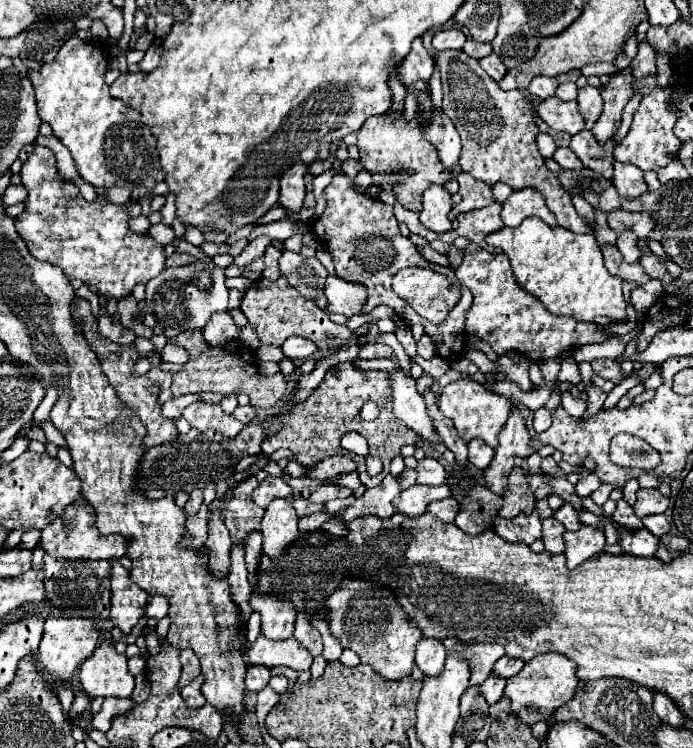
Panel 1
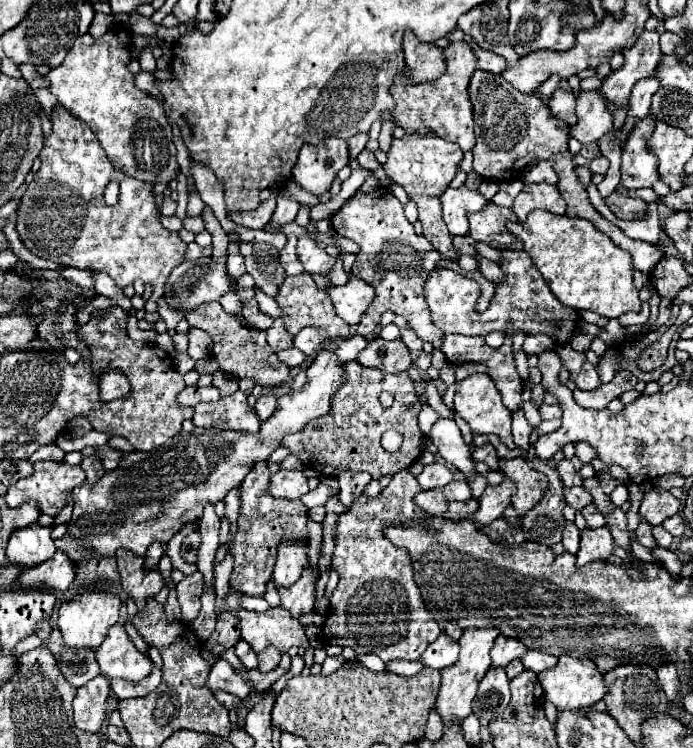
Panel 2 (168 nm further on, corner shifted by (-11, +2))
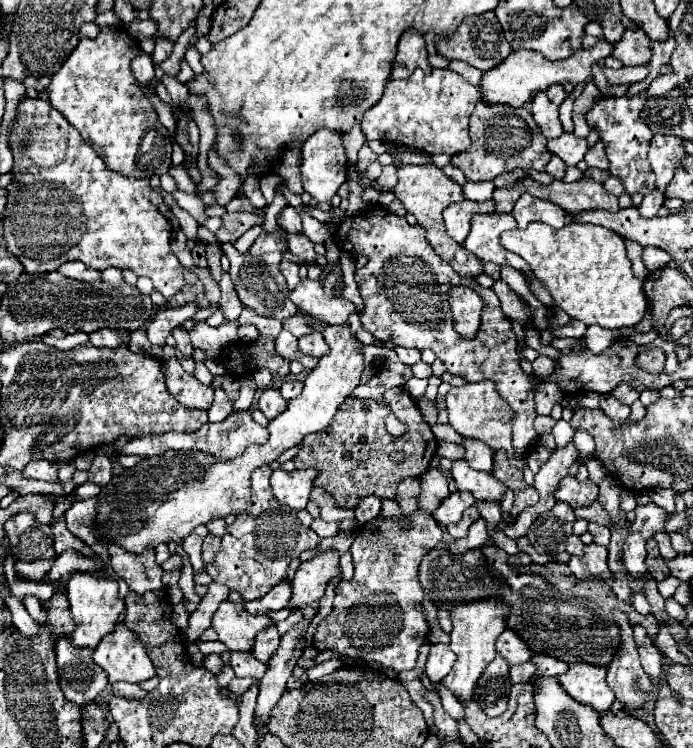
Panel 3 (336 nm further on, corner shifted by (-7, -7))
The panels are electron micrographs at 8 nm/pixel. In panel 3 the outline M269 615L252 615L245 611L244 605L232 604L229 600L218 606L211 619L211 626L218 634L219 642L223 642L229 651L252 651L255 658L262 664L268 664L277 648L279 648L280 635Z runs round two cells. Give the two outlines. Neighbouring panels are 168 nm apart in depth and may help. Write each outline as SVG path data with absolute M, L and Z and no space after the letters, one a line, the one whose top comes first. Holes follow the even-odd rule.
M225 600L218 606L215 615L211 619L211 626L218 634L219 642L223 642L229 651L252 651L258 632L262 632L262 630L275 624L276 622L273 622L269 615L249 614L249 612L245 611L244 605L232 604L229 600Z
M275 625L258 632L252 653L262 664L268 664L277 648L279 648L280 635Z

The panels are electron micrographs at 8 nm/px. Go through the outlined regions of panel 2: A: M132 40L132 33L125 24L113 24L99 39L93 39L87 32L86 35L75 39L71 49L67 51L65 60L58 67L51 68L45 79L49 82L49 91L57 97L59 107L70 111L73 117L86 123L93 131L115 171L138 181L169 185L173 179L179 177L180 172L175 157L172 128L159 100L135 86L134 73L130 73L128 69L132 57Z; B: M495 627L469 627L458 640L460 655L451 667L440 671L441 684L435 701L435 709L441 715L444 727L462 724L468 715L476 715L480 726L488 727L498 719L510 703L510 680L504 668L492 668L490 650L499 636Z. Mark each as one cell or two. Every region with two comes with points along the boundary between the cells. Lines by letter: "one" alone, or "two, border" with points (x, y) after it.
A: one
B: two, border (491, 668), (478, 682), (471, 706), (473, 713)

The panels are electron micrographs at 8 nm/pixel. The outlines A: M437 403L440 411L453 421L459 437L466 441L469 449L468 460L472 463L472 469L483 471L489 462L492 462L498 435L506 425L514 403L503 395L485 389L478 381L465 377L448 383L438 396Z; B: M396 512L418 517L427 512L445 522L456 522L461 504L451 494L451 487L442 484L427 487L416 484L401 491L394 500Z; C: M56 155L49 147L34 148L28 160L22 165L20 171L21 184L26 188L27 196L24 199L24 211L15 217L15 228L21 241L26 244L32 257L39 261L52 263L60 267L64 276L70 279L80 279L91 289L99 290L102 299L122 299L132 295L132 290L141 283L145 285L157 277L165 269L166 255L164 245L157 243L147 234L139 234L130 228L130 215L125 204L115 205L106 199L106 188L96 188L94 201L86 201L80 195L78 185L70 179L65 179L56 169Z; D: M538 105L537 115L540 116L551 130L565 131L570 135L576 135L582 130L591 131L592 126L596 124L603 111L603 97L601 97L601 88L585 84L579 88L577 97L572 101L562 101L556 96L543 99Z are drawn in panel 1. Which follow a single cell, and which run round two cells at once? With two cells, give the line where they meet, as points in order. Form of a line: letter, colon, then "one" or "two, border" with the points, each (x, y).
A: two, border (467, 444), (472, 438), (480, 438), (493, 448)
B: two, border (452, 495), (432, 501), (426, 507), (427, 511)
C: one
D: two, border (575, 100), (579, 115), (583, 119), (584, 129)

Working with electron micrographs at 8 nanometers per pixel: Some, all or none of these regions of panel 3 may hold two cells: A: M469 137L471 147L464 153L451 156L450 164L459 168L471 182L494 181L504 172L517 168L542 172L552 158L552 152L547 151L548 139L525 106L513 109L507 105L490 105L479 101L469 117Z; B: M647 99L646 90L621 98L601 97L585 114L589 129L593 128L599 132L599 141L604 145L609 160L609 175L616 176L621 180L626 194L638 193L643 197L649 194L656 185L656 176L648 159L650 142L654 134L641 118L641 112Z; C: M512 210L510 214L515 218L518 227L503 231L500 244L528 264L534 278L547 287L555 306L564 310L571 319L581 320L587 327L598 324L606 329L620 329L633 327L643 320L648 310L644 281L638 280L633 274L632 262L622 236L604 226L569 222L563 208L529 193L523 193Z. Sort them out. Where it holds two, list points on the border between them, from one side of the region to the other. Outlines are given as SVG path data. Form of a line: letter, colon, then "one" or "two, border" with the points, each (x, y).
A: one
B: one
C: two, border (567, 220), (559, 228), (536, 221), (530, 222), (523, 228), (517, 227)

